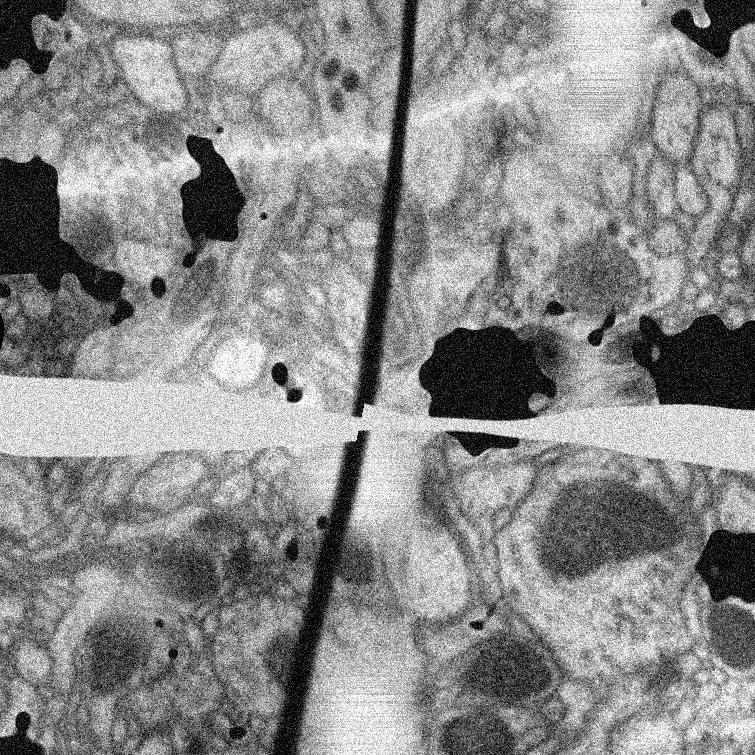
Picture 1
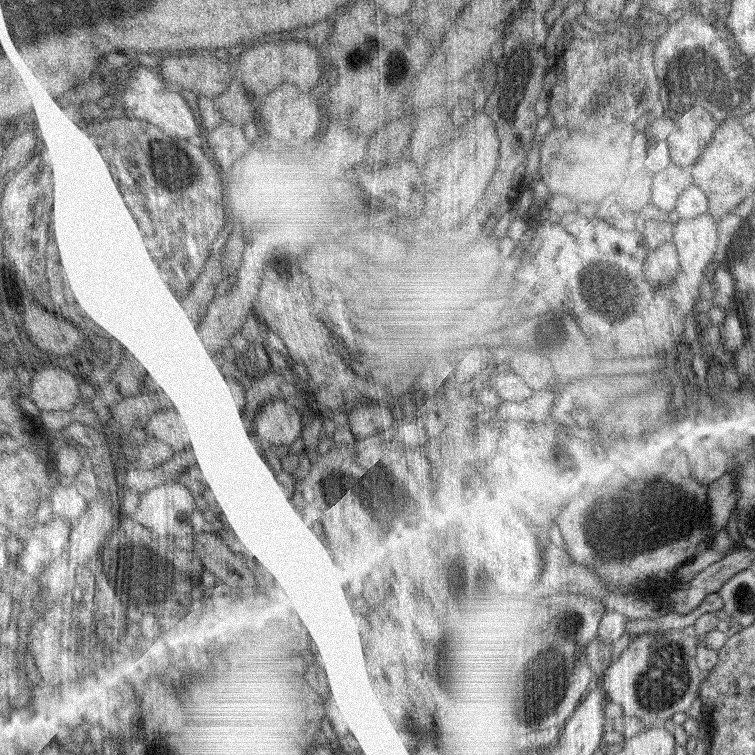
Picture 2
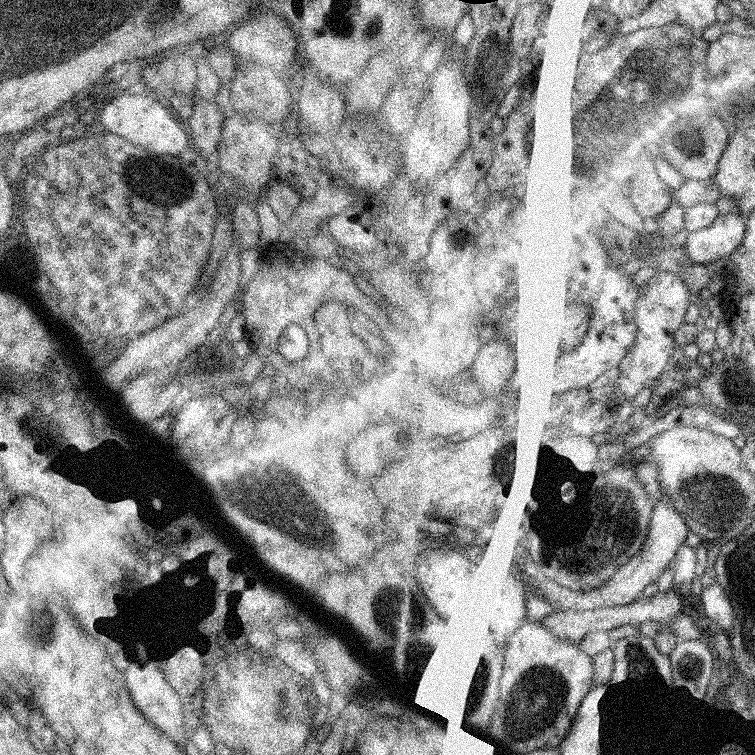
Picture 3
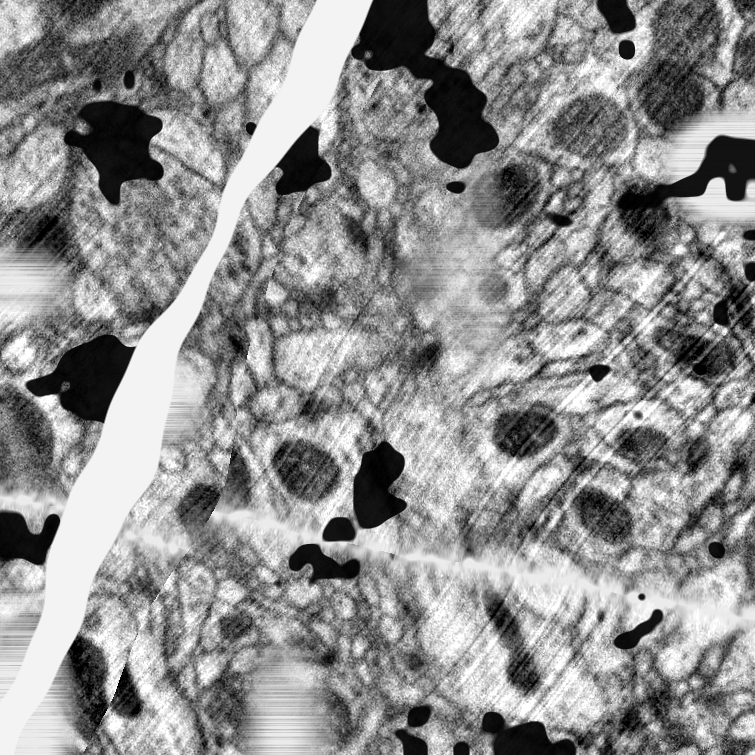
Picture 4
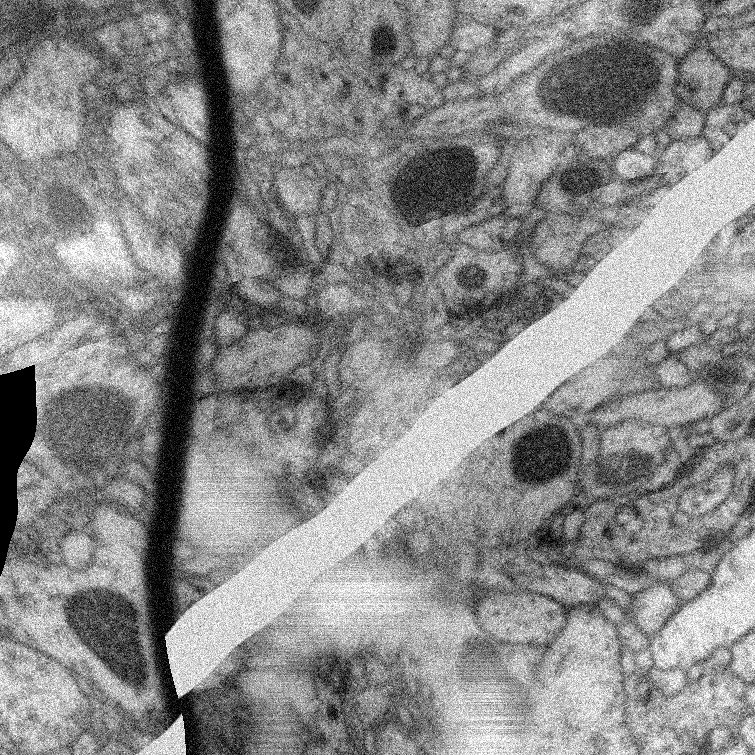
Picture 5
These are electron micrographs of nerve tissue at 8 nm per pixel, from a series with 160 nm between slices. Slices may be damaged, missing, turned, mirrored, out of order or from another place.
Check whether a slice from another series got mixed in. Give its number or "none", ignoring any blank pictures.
none

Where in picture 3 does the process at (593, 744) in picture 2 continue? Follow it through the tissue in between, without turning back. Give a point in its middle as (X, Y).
(581, 750)

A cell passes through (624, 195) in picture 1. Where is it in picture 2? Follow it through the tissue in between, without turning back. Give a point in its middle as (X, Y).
(635, 189)

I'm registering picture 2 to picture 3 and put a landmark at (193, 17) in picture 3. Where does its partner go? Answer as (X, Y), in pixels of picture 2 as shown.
(225, 18)

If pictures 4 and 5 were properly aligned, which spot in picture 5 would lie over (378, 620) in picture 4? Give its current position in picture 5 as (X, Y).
(358, 643)

